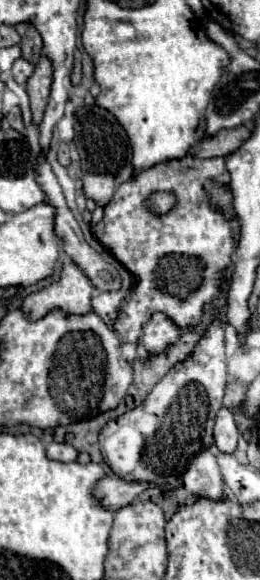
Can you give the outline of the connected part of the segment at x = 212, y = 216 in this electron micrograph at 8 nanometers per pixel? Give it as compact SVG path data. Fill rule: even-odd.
M189 155L163 161L121 183L113 199L105 205L105 215L93 227L93 233L135 277L135 291L115 321L115 331L123 341L137 343L143 321L155 311L167 313L179 327L193 327L201 319L205 301L219 297L221 273L231 265L235 251L233 225L209 205L203 183L207 179L227 183L225 161L227 157L197 159ZM157 191L175 195L177 203L169 213L157 215L145 205Z

